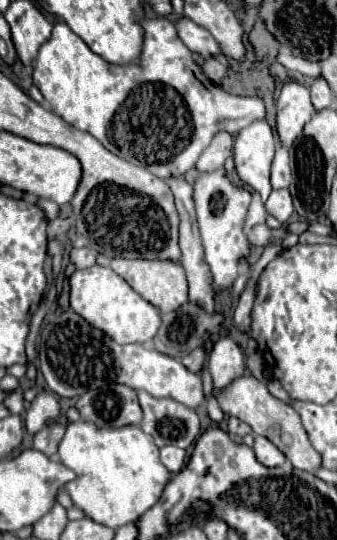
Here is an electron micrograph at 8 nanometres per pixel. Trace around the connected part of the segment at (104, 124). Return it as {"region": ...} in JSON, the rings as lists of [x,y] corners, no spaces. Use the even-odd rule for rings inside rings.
{"region":[[[168,18],[142,20],[140,26],[144,30],[144,44],[138,64],[112,64],[94,54],[86,42],[68,28],[66,22],[56,22],[50,40],[40,46],[32,76],[34,86],[42,92],[50,110],[64,118],[70,126],[92,134],[112,154],[146,168],[158,178],[182,176],[188,172],[216,132],[226,130],[236,134],[252,120],[266,118],[262,98],[232,96],[204,78],[202,68],[192,60],[192,52],[182,44],[176,34],[176,26]]]}

